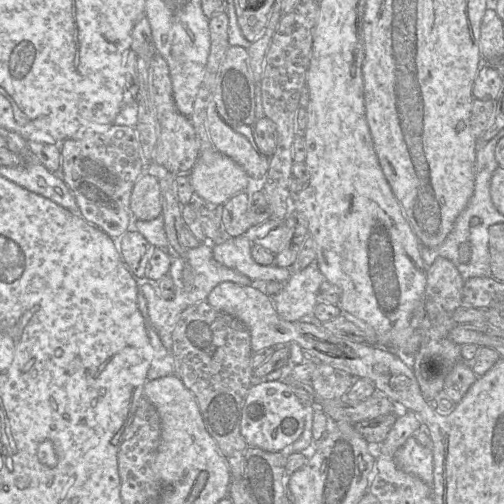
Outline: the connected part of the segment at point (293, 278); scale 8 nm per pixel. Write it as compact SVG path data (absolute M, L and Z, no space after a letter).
M316 261L303 270L291 273L282 290L269 296L278 315L289 322L314 316L313 310L320 302L319 288L324 280Z

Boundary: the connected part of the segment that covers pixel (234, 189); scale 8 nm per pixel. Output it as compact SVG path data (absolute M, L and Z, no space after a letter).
M215 148L202 149L197 162L189 173L189 178L196 198L201 199L206 206L223 206L234 195L254 187L244 169Z

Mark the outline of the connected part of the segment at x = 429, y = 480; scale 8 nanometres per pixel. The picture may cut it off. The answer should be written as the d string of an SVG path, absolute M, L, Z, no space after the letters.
M415 437L407 439L395 453L396 465L404 472L412 474L429 486L433 486L433 453L422 446Z

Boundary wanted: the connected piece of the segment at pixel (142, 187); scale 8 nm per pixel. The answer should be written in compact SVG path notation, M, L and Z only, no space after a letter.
M144 173L136 181L131 196L130 210L137 220L150 221L162 214L159 179Z

